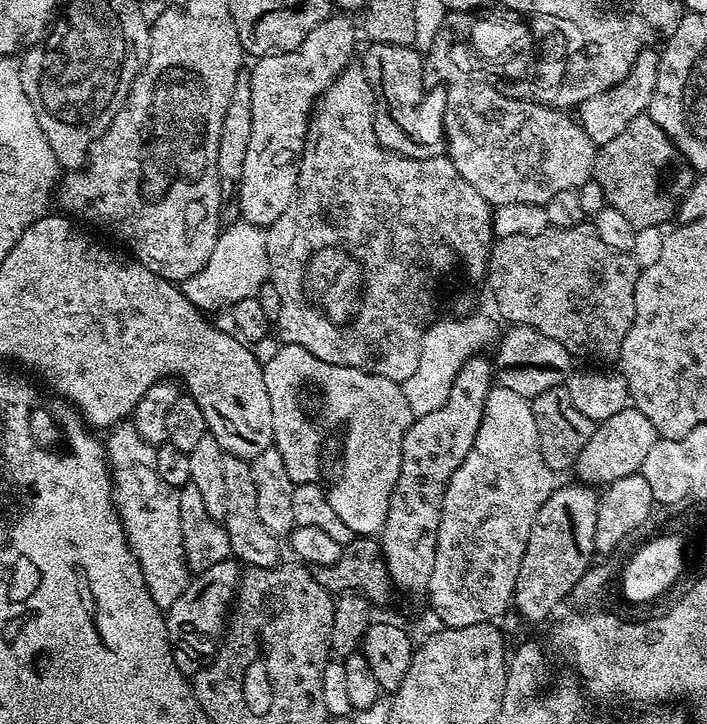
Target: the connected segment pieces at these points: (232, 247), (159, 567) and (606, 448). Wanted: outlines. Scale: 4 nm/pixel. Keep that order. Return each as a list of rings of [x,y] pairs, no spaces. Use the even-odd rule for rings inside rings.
[[[225,227],[215,243],[206,266],[196,275],[181,281],[180,289],[188,301],[203,312],[229,307],[253,295],[253,278],[262,262],[254,258],[256,250],[248,235],[238,228]]]
[[[115,432],[111,433],[113,436],[108,440],[106,460],[114,481],[116,510],[120,514],[120,523],[123,524],[128,537],[128,545],[132,547],[132,553],[140,564],[150,598],[156,603],[157,609],[166,610],[172,605],[172,601],[180,597],[182,591],[182,583],[180,584],[171,562],[168,561],[168,556],[174,555],[176,547],[180,544],[181,497],[160,481],[155,467],[149,461],[147,464],[146,461],[134,456],[122,433]]]
[[[625,406],[613,417],[597,423],[584,441],[584,449],[578,454],[574,473],[584,484],[610,486],[627,476],[637,475],[643,469],[650,450],[656,447],[658,437],[647,418],[635,406]]]

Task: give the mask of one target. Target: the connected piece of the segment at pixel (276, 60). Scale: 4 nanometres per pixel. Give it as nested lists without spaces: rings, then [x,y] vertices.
[[[337,14],[329,15],[328,19],[324,23],[317,26],[314,30],[310,30],[310,34],[302,42],[302,46],[298,46],[292,52],[280,52],[276,56],[262,56],[255,61],[256,64],[252,68],[252,77],[248,80],[248,104],[250,109],[252,121],[250,122],[250,140],[249,145],[246,147],[245,161],[242,162],[242,166],[238,171],[238,178],[240,178],[240,216],[248,224],[253,224],[254,227],[260,228],[260,230],[267,229],[269,224],[275,222],[283,212],[287,212],[292,206],[292,201],[296,198],[296,183],[300,177],[300,170],[298,167],[298,153],[302,148],[301,138],[307,137],[308,126],[310,123],[310,117],[313,115],[314,109],[317,107],[318,101],[321,96],[324,95],[325,90],[332,85],[332,81],[337,79],[341,75],[340,72],[348,64],[348,59],[352,56],[352,51],[356,48],[356,32],[358,36],[358,28],[352,25],[353,18],[348,14],[341,14],[342,16],[336,16]]]

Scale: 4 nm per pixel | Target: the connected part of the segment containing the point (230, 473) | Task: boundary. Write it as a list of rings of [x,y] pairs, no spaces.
[[[226,462],[222,466],[222,478],[226,478],[224,487],[224,532],[228,535],[228,544],[232,547],[231,555],[241,565],[254,568],[253,570],[272,570],[280,560],[281,541],[266,526],[262,526],[262,518],[258,518],[258,500],[254,490],[252,466],[248,462]]]

